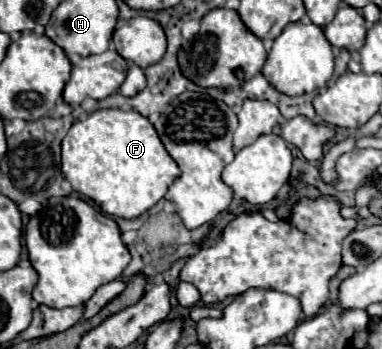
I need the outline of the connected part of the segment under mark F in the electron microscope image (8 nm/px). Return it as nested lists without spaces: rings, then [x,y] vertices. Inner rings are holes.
[[[120,108],[96,110],[86,120],[74,122],[61,143],[60,168],[64,178],[72,184],[74,192],[90,198],[96,206],[100,206],[102,212],[126,220],[134,220],[140,214],[148,212],[166,194],[168,186],[180,176],[178,164],[174,164],[166,148],[162,148],[162,142],[158,140],[158,134],[148,118],[138,114],[136,110]]]

